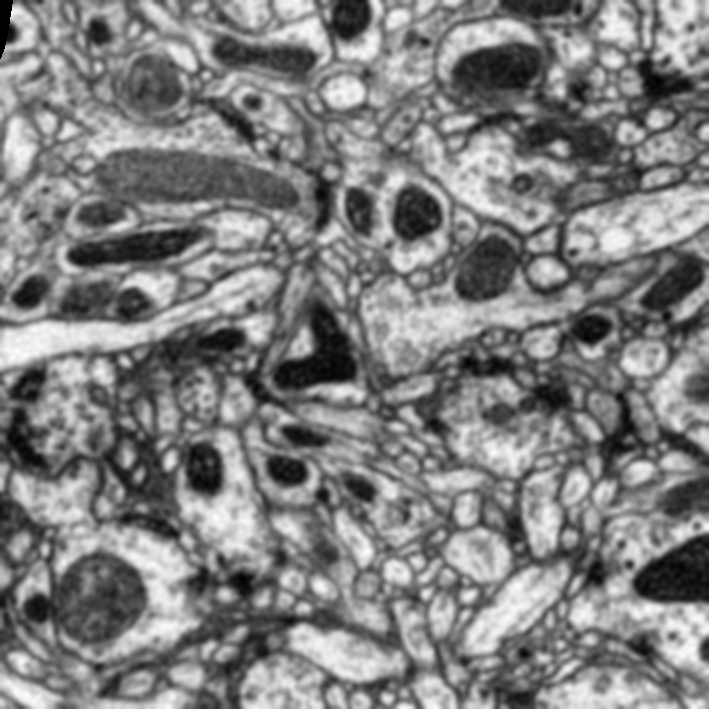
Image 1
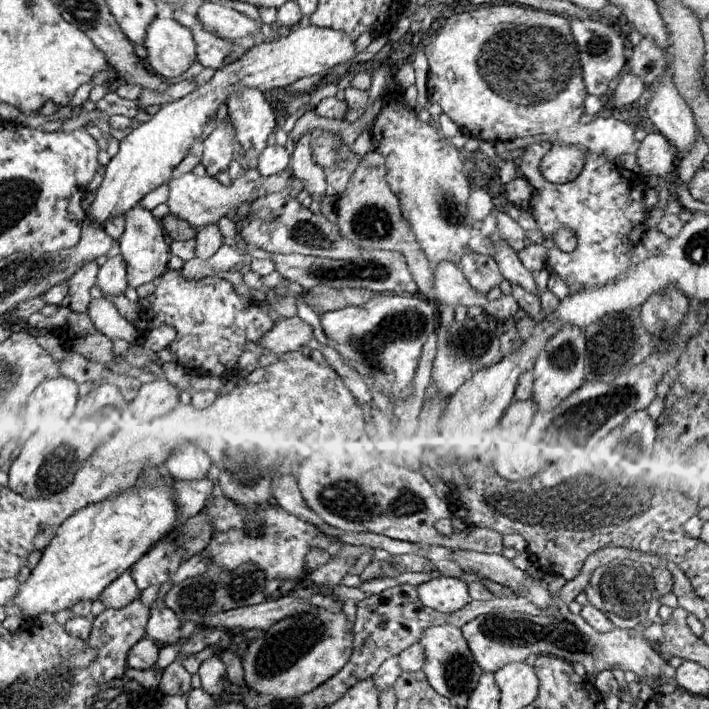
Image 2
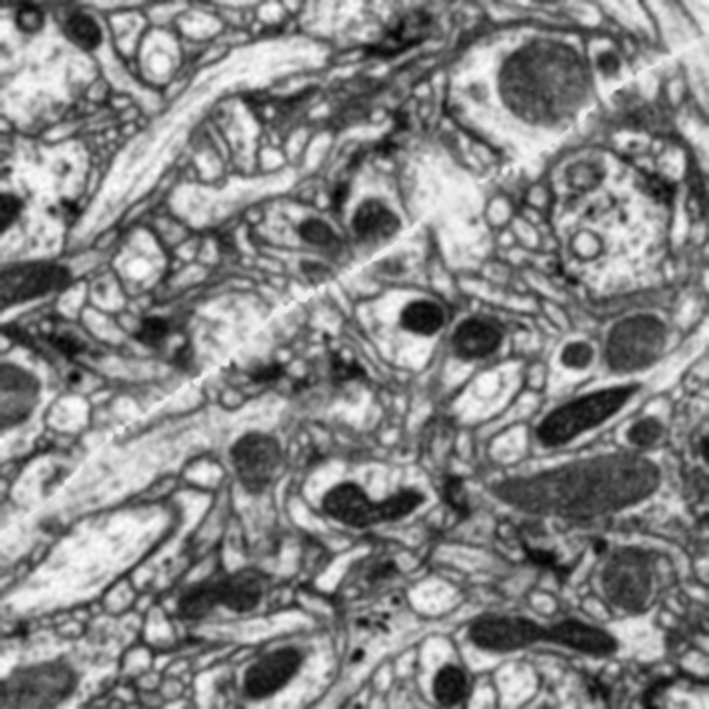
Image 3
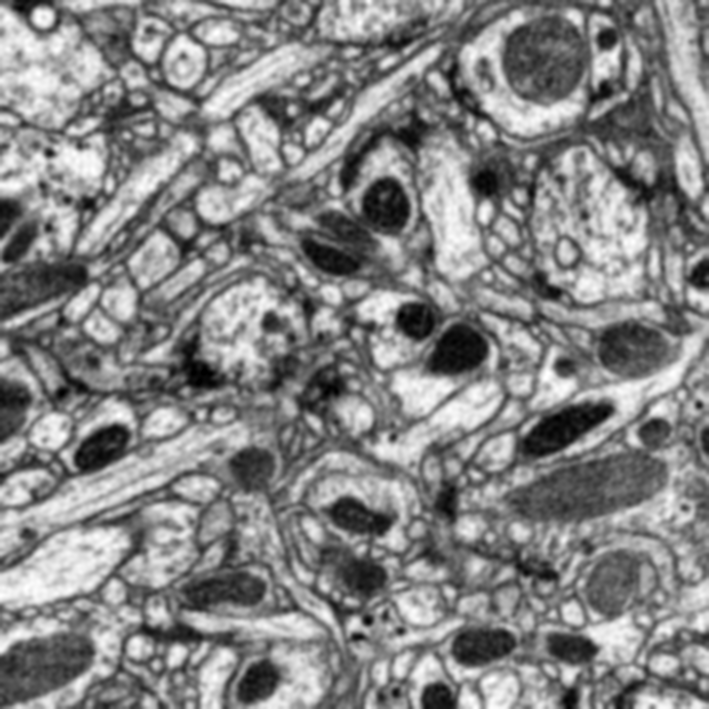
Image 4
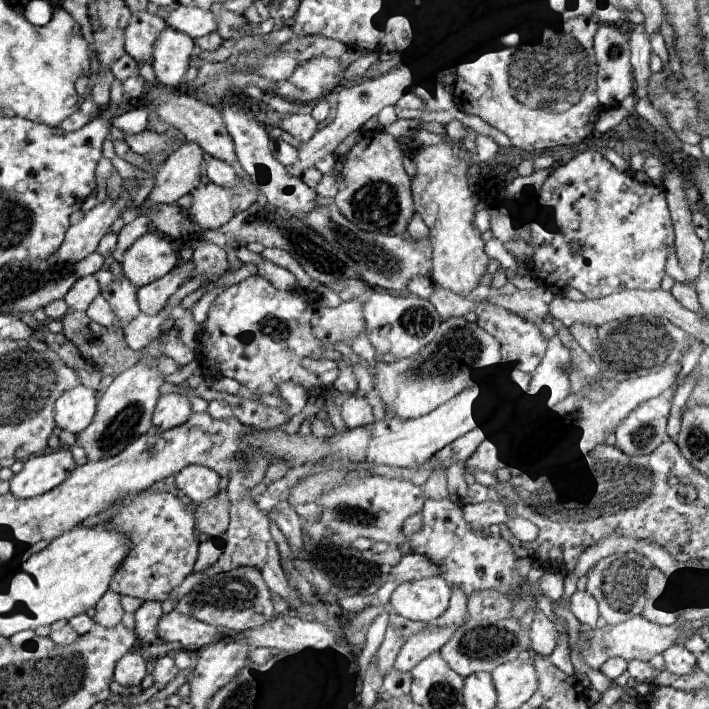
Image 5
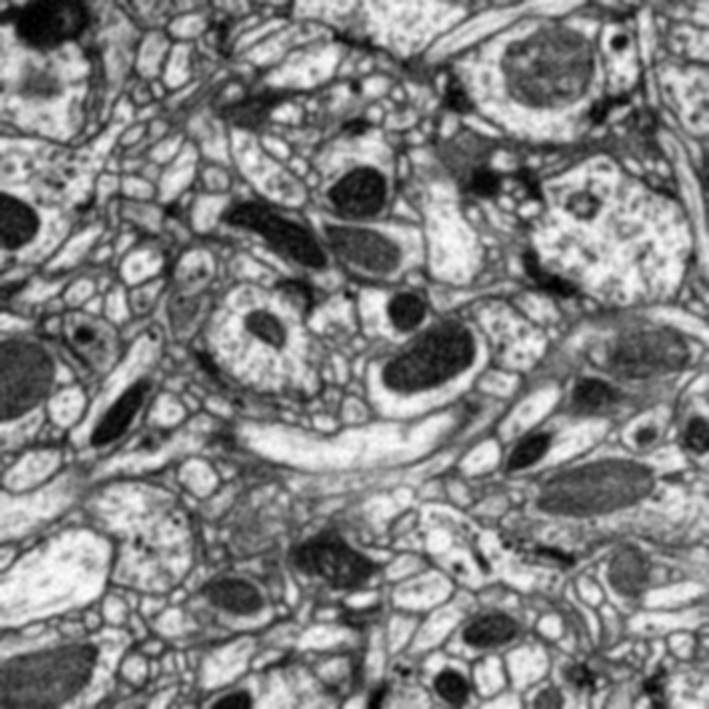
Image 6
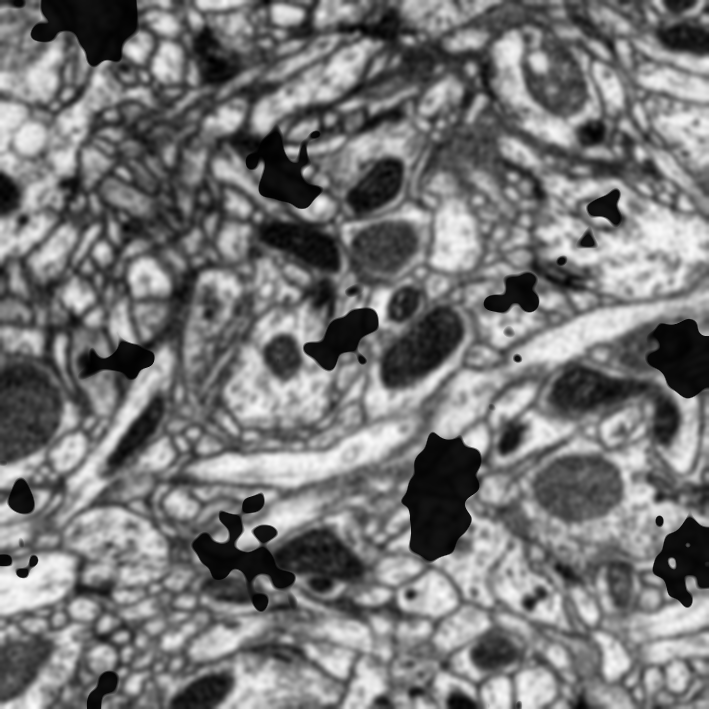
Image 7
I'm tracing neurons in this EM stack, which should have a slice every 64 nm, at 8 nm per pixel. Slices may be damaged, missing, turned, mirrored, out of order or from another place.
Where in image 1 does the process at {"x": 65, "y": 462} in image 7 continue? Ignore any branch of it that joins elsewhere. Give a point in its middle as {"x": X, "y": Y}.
{"x": 639, "y": 356}

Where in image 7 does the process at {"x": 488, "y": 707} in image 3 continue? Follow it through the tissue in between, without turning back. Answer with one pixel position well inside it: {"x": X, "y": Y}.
{"x": 498, "y": 695}

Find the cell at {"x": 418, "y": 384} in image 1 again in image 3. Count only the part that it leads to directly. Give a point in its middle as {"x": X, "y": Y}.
{"x": 328, "y": 322}

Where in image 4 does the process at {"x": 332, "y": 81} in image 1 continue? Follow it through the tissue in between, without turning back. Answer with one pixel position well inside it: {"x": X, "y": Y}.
{"x": 423, "y": 605}

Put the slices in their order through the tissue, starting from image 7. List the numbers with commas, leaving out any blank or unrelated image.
7, 6, 5, 4, 3, 2, 1

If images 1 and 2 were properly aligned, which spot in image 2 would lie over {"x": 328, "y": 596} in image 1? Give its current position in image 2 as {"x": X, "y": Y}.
{"x": 331, "y": 102}

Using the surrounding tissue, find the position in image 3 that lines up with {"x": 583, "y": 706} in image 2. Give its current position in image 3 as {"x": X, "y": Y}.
{"x": 585, "y": 700}

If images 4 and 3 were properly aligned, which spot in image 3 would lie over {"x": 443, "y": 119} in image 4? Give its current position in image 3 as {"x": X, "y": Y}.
{"x": 433, "y": 134}

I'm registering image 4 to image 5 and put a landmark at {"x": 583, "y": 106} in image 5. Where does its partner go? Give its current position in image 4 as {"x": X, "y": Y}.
{"x": 576, "y": 93}

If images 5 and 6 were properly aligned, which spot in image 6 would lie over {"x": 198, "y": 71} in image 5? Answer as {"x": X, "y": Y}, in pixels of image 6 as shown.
{"x": 200, "y": 72}

